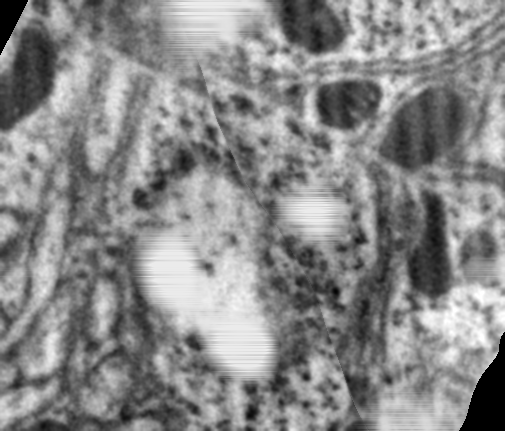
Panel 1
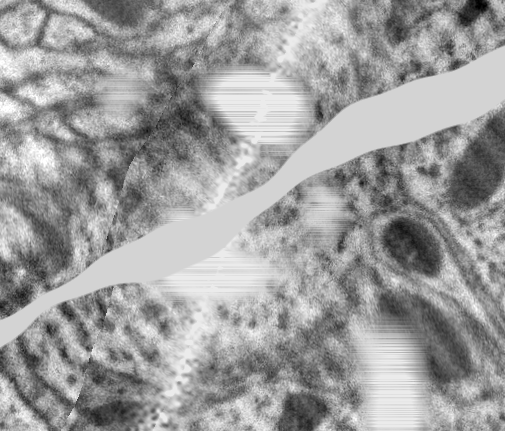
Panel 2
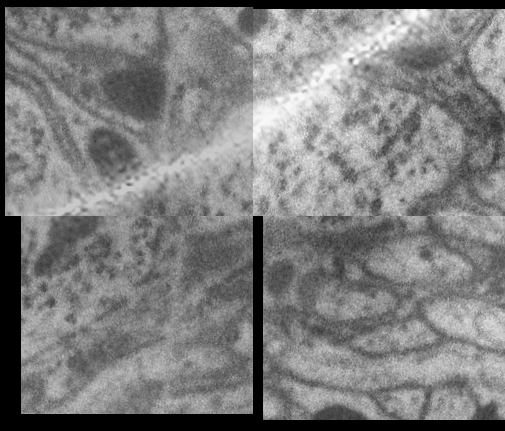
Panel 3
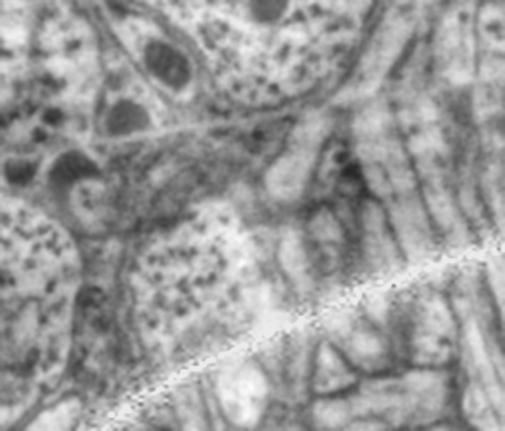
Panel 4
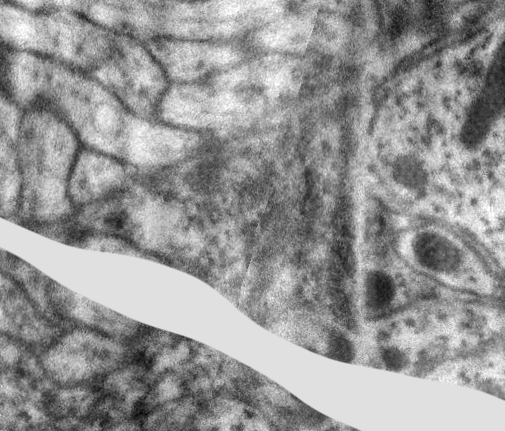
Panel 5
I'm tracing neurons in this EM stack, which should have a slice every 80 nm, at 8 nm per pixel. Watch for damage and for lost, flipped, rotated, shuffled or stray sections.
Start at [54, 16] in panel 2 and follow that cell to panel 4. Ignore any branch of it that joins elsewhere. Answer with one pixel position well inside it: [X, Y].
[432, 335]

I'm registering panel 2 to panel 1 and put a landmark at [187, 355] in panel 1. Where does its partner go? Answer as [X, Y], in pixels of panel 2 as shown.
[86, 218]

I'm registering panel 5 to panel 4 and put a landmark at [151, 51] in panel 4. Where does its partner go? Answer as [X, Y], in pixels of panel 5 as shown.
[442, 258]

